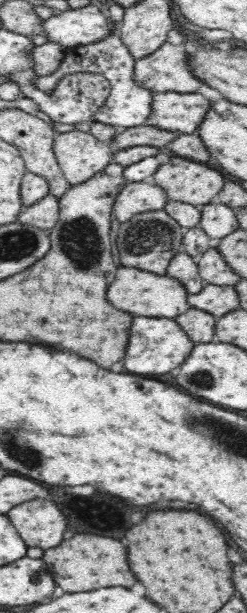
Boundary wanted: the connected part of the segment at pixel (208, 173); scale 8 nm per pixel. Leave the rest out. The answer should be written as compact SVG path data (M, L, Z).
M173 156L166 158L150 181L162 187L171 201L202 207L221 191L225 179L207 164Z

